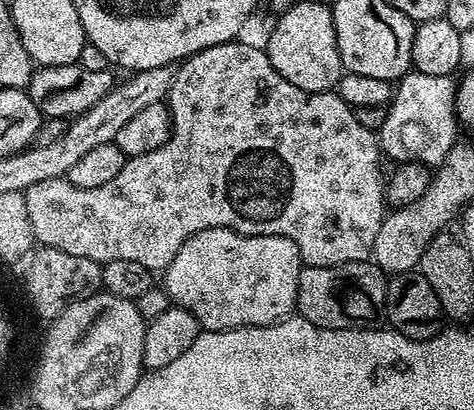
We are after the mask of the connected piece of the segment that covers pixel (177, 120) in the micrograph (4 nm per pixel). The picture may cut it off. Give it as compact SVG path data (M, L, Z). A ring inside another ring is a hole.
M235 40L235 41L232 41L232 42L225 42L225 43L224 43L224 44L216 44L216 45L215 45L215 46L213 46L213 47L212 47L212 48L204 48L204 49L203 49L203 50L201 50L201 51L200 51L200 52L199 52L199 53L198 53L198 54L192 54L192 55L190 55L190 57L189 57L189 58L187 58L187 59L185 59L185 61L183 61L183 62L182 62L182 63L181 63L181 65L179 65L179 66L178 66L178 67L177 67L177 69L175 69L175 71L174 71L174 79L173 79L173 80L172 80L172 82L171 82L171 88L170 88L170 90L169 90L169 95L168 95L168 109L169 109L169 110L176 110L176 114L170 114L170 120L171 120L171 123L172 123L172 129L171 129L171 132L170 132L170 141L168 141L168 142L166 142L166 143L165 143L165 144L164 144L164 145L163 145L163 146L161 146L161 147L160 147L160 148L156 148L156 149L155 149L155 150L153 150L153 151L152 151L152 152L148 152L148 153L147 153L147 154L145 154L145 155L144 155L144 156L136 156L136 157L135 157L135 158L127 158L127 159L126 159L126 163L125 163L125 164L124 164L124 168L120 168L120 172L119 172L119 174L118 174L118 175L116 175L116 176L115 176L115 177L114 177L114 178L113 178L113 180L112 180L112 184L104 184L104 185L103 185L103 186L101 186L101 187L100 187L100 188L76 188L76 187L75 187L75 186L73 186L73 185L72 185L72 184L71 184L71 182L70 182L70 181L69 181L69 180L67 180L67 179L66 179L66 178L65 178L65 177L61 177L61 178L51 178L51 179L50 179L50 180L48 180L48 181L47 181L47 182L38 182L38 183L36 183L36 184L32 184L32 186L31 186L31 187L29 187L29 188L27 188L27 189L26 189L26 190L25 190L25 192L24 192L24 193L25 193L25 195L26 195L26 203L27 203L27 204L28 204L28 220L32 220L32 232L33 232L33 233L34 233L34 241L35 241L35 243L37 243L37 245L38 245L38 246L47 246L47 247L48 247L48 248L60 248L60 252L69 252L69 253L70 253L70 255L71 255L71 256L84 256L84 257L85 257L85 258L87 258L87 259L88 259L88 260L92 260L92 261L93 261L93 262L100 262L100 263L103 263L103 264L105 264L105 263L107 263L107 262L111 262L111 261L112 261L112 260L136 260L136 264L144 264L144 268L148 268L148 269L149 269L149 270L151 270L151 271L152 271L152 272L162 272L162 271L165 271L165 268L166 268L166 266L167 266L167 265L168 265L168 264L172 264L172 260L173 260L173 259L174 259L174 257L175 257L175 256L176 256L176 252L180 252L180 248L181 248L181 247L182 247L182 246L183 246L183 244L185 244L185 242L186 242L186 239L188 239L188 238L191 238L191 237L192 237L192 236L193 236L193 234L199 234L199 233L200 233L200 232L204 232L204 231L205 231L205 230L234 230L234 231L235 231L235 232L237 232L237 233L238 233L238 234L244 234L244 235L247 235L247 236L249 236L249 235L252 235L252 234L259 234L259 235L260 235L260 236L280 236L280 237L281 237L281 238L287 238L287 239L288 239L288 240L292 240L292 241L293 241L293 242L294 242L294 243L295 243L295 244L296 244L296 248L297 248L297 249L298 249L298 254L299 254L299 256L301 256L301 258L302 258L302 260L303 260L303 263L305 263L305 265L307 265L307 266L339 266L339 265L340 265L340 264L344 264L344 263L345 263L345 262L364 262L364 261L367 261L367 259L369 259L369 258L370 258L370 257L371 257L371 255L373 255L373 252L374 252L374 241L375 241L375 240L376 240L376 232L380 232L380 224L381 224L381 223L382 223L382 220L383 220L383 217L384 217L384 178L383 178L383 175L382 175L382 178L381 178L381 176L380 176L380 175L378 175L378 158L379 158L379 159L380 159L380 142L379 142L379 139L378 139L378 138L377 138L377 137L376 137L376 134L375 134L375 131L373 131L373 130L369 130L369 129L368 129L368 128L364 128L364 124L360 124L360 120L359 120L359 119L358 119L358 115L357 115L357 113L356 113L356 110L355 110L355 107L352 107L352 106L349 106L349 104L348 104L348 103L347 103L347 102L345 102L345 100L343 100L343 99L342 99L342 98L341 98L341 96L340 96L340 95L338 95L338 94L337 94L337 92L316 92L316 93L315 93L315 94L309 94L309 93L308 93L308 92L304 92L304 91L303 91L303 90L301 90L301 89L300 89L300 88L296 88L296 84L288 84L288 80L284 80L284 76L280 76L280 72L276 72L276 68L272 68L272 64L271 64L271 63L270 63L270 61L269 61L269 60L268 60L268 56L267 56L267 55L266 55L266 51L265 51L265 49L263 49L263 47L262 47L262 46L261 46L261 45L258 45L258 46L249 46L249 44L248 44L248 43L246 43L246 42L242 42L242 41L243 41L243 40ZM220 160L240 160L240 162L238 162L238 164L236 164L236 166L232 166L232 174L234 174L234 184L232 184L232 190L228 190L228 194L226 194L226 190L220 190L220 186L214 186L214 184L216 184L216 182L220 182L220 176L224 176L224 174L226 174L226 168L228 168L228 174L230 174L230 166L226 166L226 164L222 164L222 162L220 162ZM160 204L170 204L170 206L172 206L172 208L188 208L188 212L186 212L186 214L196 214L196 212L198 212L198 214L204 214L204 218L206 218L206 220L202 220L202 222L200 222L200 220L194 220L194 218L180 218L180 216L184 216L184 214L180 214L180 212L178 212L178 214L170 214L170 216L168 216L168 214L162 214L162 212L160 212Z

